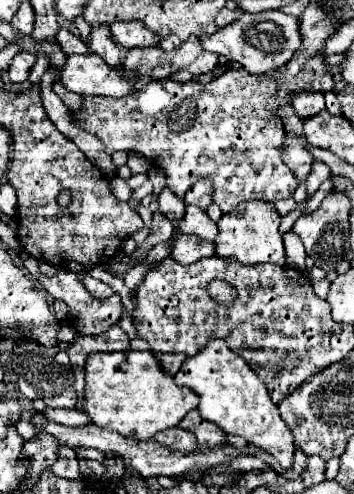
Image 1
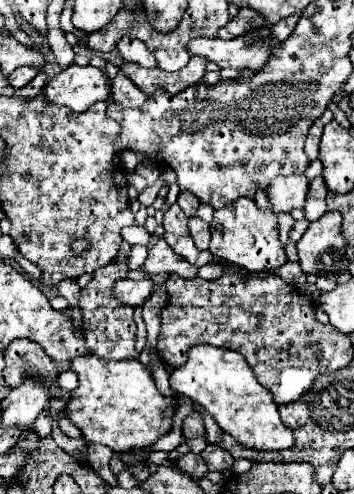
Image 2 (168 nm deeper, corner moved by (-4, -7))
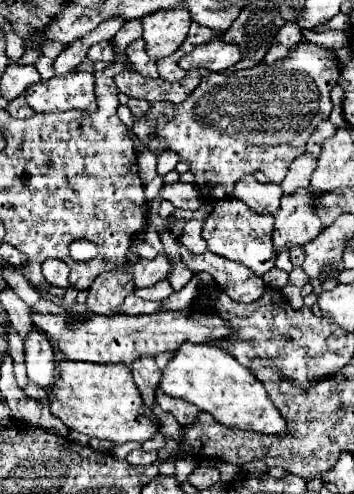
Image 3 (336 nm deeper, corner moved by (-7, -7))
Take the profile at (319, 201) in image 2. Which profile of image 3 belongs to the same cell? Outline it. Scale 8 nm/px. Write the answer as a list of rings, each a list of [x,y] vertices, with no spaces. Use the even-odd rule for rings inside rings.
[[[299,190],[295,196],[285,196],[281,208],[275,216],[273,230],[273,248],[275,254],[289,250],[293,246],[303,246],[311,242],[323,230],[321,220],[311,212],[313,190]]]

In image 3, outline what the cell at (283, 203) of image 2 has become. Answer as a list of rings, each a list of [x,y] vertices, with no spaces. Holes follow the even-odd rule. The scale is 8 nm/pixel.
[[[243,176],[235,184],[233,196],[255,214],[275,214],[281,202],[281,188],[277,184],[259,184],[253,176]]]

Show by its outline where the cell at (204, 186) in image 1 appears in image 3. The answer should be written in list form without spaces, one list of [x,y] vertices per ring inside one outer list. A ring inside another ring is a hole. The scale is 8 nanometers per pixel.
[[[183,182],[165,184],[159,198],[169,200],[175,208],[183,208],[183,210],[197,210],[203,202],[199,188],[195,184],[183,184]]]

